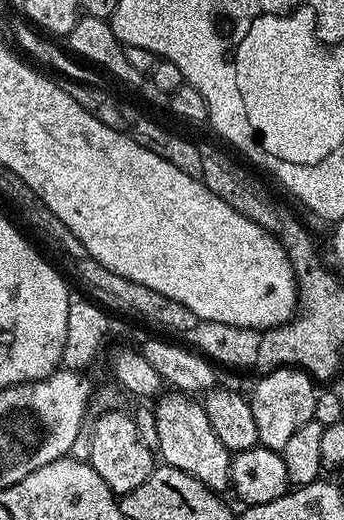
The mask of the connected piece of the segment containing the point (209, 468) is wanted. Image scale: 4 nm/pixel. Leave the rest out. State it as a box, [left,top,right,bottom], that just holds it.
[153,392,232,492]

